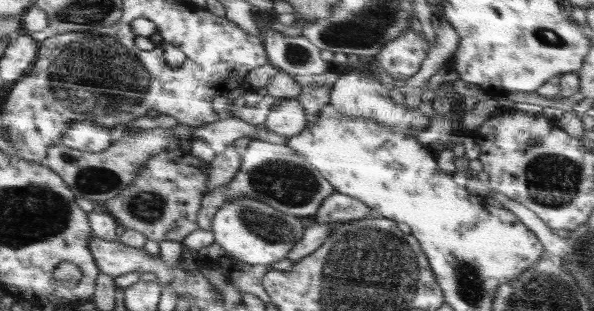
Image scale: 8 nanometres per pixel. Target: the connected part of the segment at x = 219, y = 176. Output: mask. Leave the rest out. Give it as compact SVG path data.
M233 145L227 146L224 152L215 155L214 160L210 163L209 175L205 182L205 190L216 190L228 184L241 165L241 156L239 156Z

